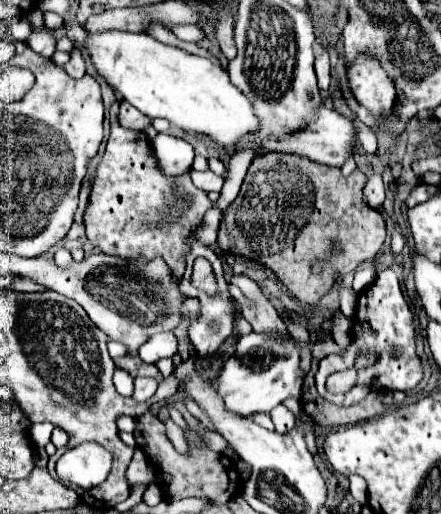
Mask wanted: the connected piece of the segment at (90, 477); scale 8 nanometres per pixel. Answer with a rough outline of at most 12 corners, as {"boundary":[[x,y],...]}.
{"boundary":[[81,443],[59,457],[61,481],[89,491],[107,479],[111,455]]}

